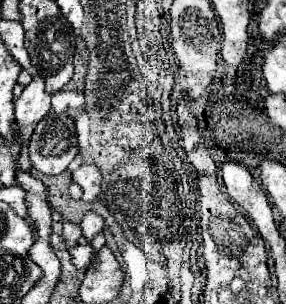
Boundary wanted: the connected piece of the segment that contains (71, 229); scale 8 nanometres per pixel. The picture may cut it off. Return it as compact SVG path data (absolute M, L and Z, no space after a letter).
M66 221L66 223L64 223L64 235L66 235L66 239L68 239L68 249L70 249L70 247L76 245L76 239L82 237L82 229L80 229L80 225Z

